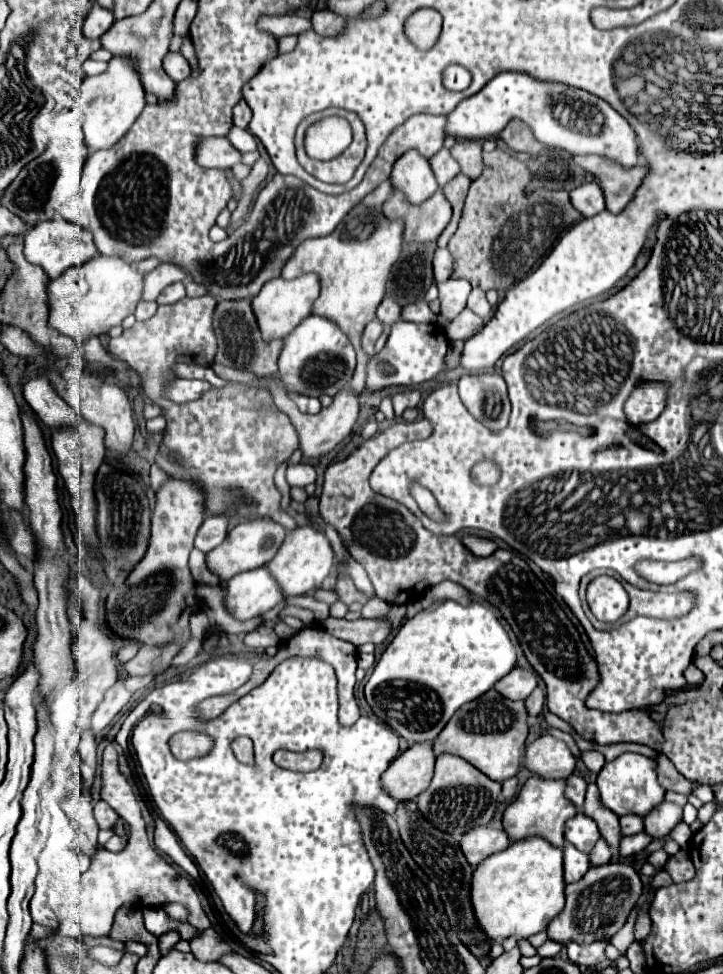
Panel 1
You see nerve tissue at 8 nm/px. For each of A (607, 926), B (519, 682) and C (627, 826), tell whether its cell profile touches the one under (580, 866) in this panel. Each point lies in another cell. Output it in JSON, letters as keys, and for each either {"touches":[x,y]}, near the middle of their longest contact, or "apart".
{"A":{"touches":[580,878]},"B":"apart","C":"apart"}

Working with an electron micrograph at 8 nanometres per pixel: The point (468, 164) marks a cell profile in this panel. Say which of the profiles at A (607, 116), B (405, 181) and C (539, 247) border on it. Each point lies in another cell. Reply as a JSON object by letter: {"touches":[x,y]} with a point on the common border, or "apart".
{"A":{"touches":[471,139]},"B":"apart","C":{"touches":[483,167]}}

